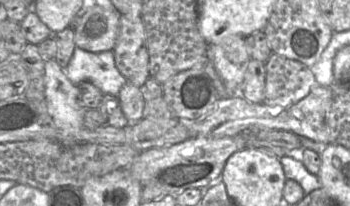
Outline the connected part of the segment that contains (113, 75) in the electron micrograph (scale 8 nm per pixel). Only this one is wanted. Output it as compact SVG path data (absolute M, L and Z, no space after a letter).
M76 47L64 72L74 85L90 82L104 95L118 97L127 82L115 66L113 51L92 53Z

